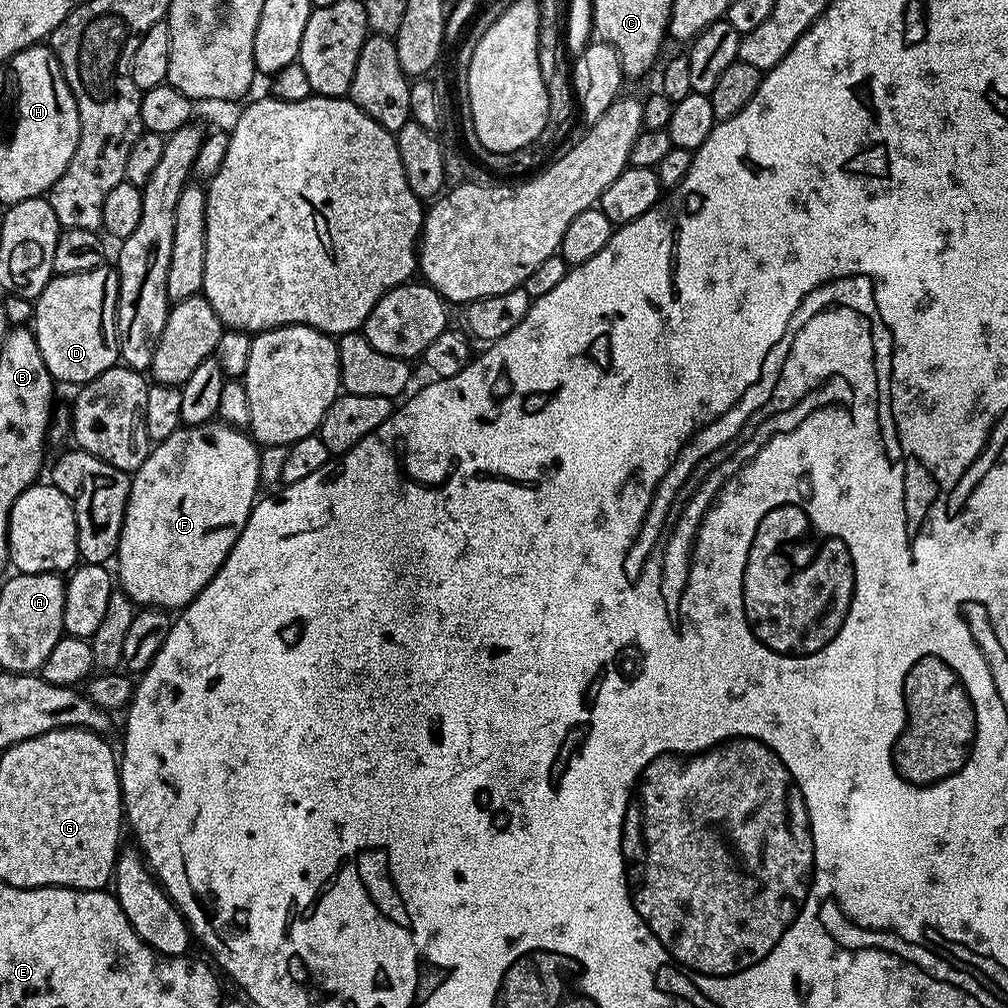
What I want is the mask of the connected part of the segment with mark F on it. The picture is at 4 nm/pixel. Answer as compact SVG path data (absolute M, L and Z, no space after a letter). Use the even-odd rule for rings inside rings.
M223 422L181 426L176 429L174 434L170 434L170 438L166 438L164 441L157 443L149 451L146 462L142 462L142 466L132 476L128 505L124 511L124 525L120 531L120 545L116 547L114 557L114 564L120 567L120 576L118 572L119 587L127 593L133 604L137 606L151 606L161 610L173 610L172 608L183 610L211 582L214 574L223 566L224 559L230 554L234 542L242 534L242 530L252 513L252 505L258 499L256 488L259 489L261 487L259 478L260 453L261 449L247 431Z

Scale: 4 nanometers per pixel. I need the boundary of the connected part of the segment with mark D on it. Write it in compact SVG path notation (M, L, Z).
M101 266L94 270L86 270L78 274L59 274L53 275L48 281L47 286L42 290L40 296L34 300L34 331L36 333L36 341L38 342L38 350L42 354L42 358L46 362L46 370L51 374L53 381L64 384L76 384L75 386L83 386L91 382L94 378L98 378L98 374L102 374L106 370L117 367L120 360L120 341L116 335L116 308L120 304L120 274L115 267Z

